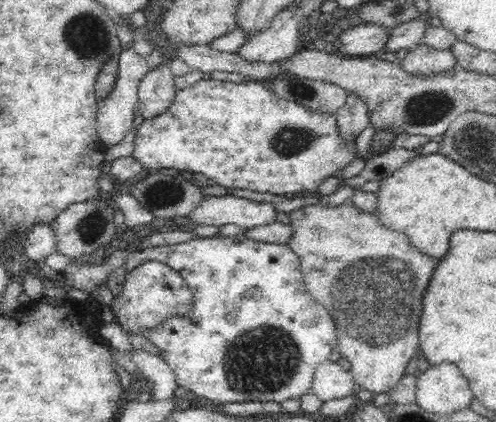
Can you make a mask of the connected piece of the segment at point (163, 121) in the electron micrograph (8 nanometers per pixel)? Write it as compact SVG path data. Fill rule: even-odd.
M200 79L196 84L185 89L178 89L176 98L172 103L172 108L168 108L166 112L160 113L160 116L145 120L138 128L133 141L134 152L133 157L142 164L143 168L151 172L174 172L186 171L190 173L199 172L204 174L206 178L210 178L214 183L224 188L242 188L242 190L253 190L254 192L269 192L283 196L284 194L294 192L316 191L322 180L336 174L338 170L342 170L348 162L352 162L356 158L356 148L354 143L344 143L342 137L338 135L338 125L333 116L321 116L315 114L304 106L299 106L294 101L288 101L278 96L271 89L265 88L256 81L246 80L242 83L234 83L228 81L220 81L218 79Z

